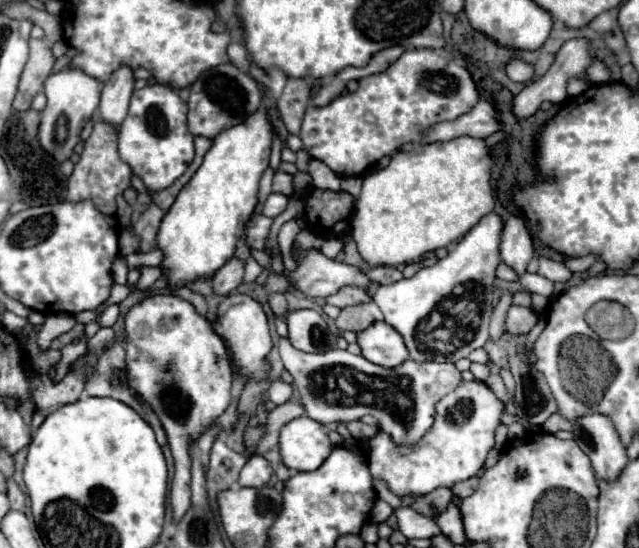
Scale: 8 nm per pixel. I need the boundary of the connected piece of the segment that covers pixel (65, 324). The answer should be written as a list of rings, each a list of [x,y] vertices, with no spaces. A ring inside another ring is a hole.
[[[60,313],[60,315],[48,315],[44,321],[44,327],[38,331],[38,345],[40,349],[48,349],[52,339],[56,339],[58,335],[70,331],[76,325],[76,319],[68,313]]]

